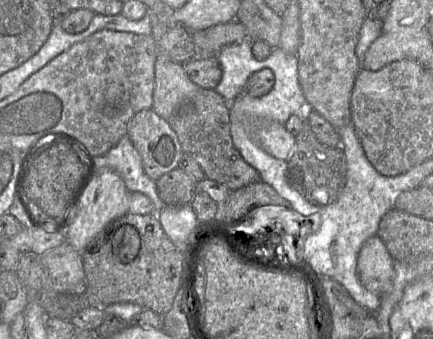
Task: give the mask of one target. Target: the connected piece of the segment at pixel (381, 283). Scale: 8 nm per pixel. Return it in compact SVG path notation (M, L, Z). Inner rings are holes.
M377 235L368 238L359 252L357 276L363 286L377 296L393 289L394 259Z

